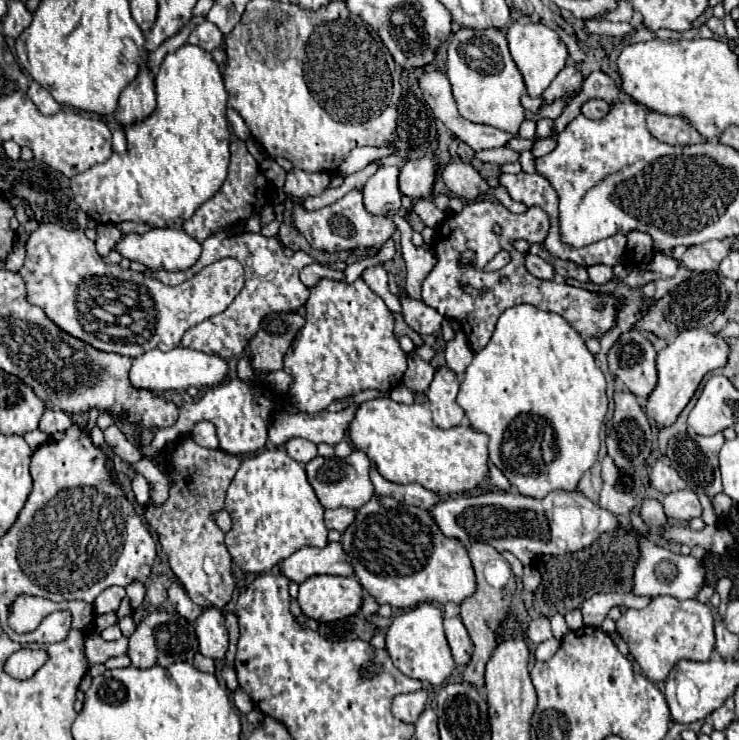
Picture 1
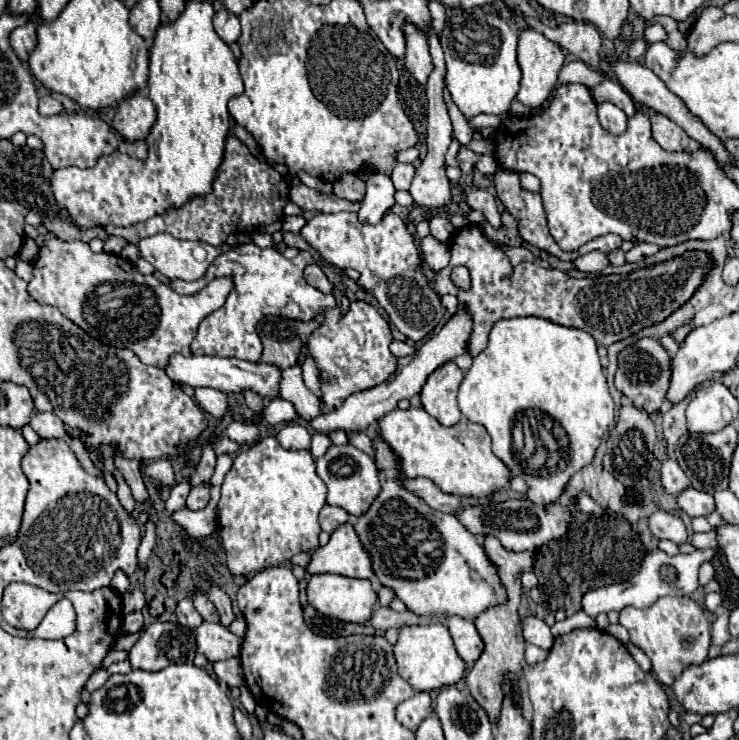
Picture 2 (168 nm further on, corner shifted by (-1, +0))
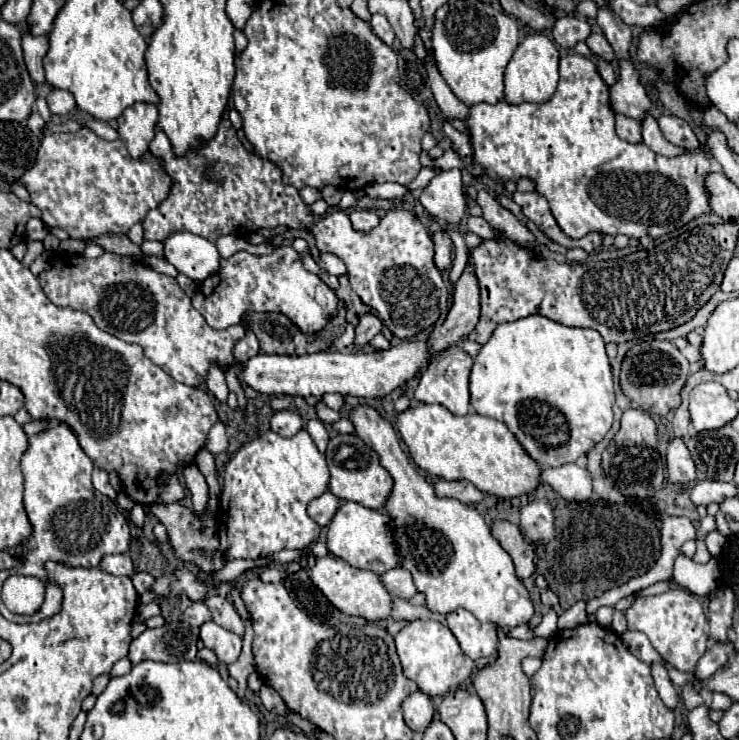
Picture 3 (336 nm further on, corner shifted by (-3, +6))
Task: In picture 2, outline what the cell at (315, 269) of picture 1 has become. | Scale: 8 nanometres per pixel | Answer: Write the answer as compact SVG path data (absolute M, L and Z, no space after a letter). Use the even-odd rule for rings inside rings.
M309 264L309 266L305 268L305 280L307 280L313 288L317 288L317 290L321 290L321 292L325 292L325 294L331 294L331 292L333 292L333 286L329 284L329 280L327 280L327 276L323 274L323 270L319 268L319 264Z

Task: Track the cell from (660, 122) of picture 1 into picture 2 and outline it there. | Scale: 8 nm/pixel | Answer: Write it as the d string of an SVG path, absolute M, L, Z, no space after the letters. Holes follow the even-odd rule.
M651 114L651 128L653 128L653 138L659 142L661 148L665 148L669 152L695 152L701 148L699 142L691 140L683 132L683 128L679 128L667 116Z

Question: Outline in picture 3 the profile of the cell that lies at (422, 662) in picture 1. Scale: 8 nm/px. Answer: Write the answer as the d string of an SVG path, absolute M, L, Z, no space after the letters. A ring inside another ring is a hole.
M413 620L409 622L397 636L397 654L403 664L403 674L417 682L419 690L429 696L443 696L451 688L463 684L475 666L475 662L463 654L459 648L457 638L451 634L451 630L435 620Z

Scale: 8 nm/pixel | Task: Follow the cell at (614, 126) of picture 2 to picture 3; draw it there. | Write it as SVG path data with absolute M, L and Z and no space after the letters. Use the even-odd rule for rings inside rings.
M613 110L613 112L615 112L617 136L627 142L639 142L641 140L641 124L635 118L625 118L623 114L617 114L617 110Z

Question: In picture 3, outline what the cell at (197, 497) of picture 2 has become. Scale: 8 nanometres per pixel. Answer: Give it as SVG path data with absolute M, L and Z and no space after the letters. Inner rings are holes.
M201 450L197 454L197 458L195 458L195 464L201 470L201 474L205 476L207 486L209 486L209 500L207 500L205 514L197 516L195 510L189 510L183 504L161 504L161 502L149 504L149 510L167 526L167 534L169 534L169 540L171 540L171 544L175 548L177 558L181 558L185 562L193 562L195 566L199 566L199 570L207 578L213 578L225 566L223 554L219 552L219 538L217 538L218 521L215 515L219 511L221 486L217 484L217 478L215 478L215 462L213 462L213 454L211 452Z

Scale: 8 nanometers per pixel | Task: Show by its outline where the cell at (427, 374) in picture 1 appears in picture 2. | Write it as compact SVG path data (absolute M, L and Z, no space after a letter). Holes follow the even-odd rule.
M459 302L459 310L455 312L455 316L451 316L451 318L447 320L447 324L441 328L441 332L435 334L433 338L429 338L415 354L405 356L405 358L399 358L395 372L393 372L385 382L381 382L379 386L373 386L373 388L365 390L365 392L351 394L351 396L341 404L341 408L335 408L335 410L331 410L331 412L325 412L325 414L317 416L315 420L311 420L311 426L313 426L317 432L321 432L321 434L329 434L329 432L333 432L333 430L337 430L337 428L345 430L347 434L367 430L367 426L369 426L371 422L375 422L375 420L379 420L381 416L385 416L387 412L395 410L395 408L397 408L397 402L399 402L401 398L413 398L415 394L419 394L421 388L423 388L423 384L425 384L425 380L427 380L427 376L429 376L435 368L443 366L445 362L451 362L453 358L457 358L457 356L461 356L461 354L465 354L465 352L467 352L467 340L469 340L469 336L471 336L471 330L473 330L473 322L471 322L469 310L467 310L467 306L465 306L463 302Z

